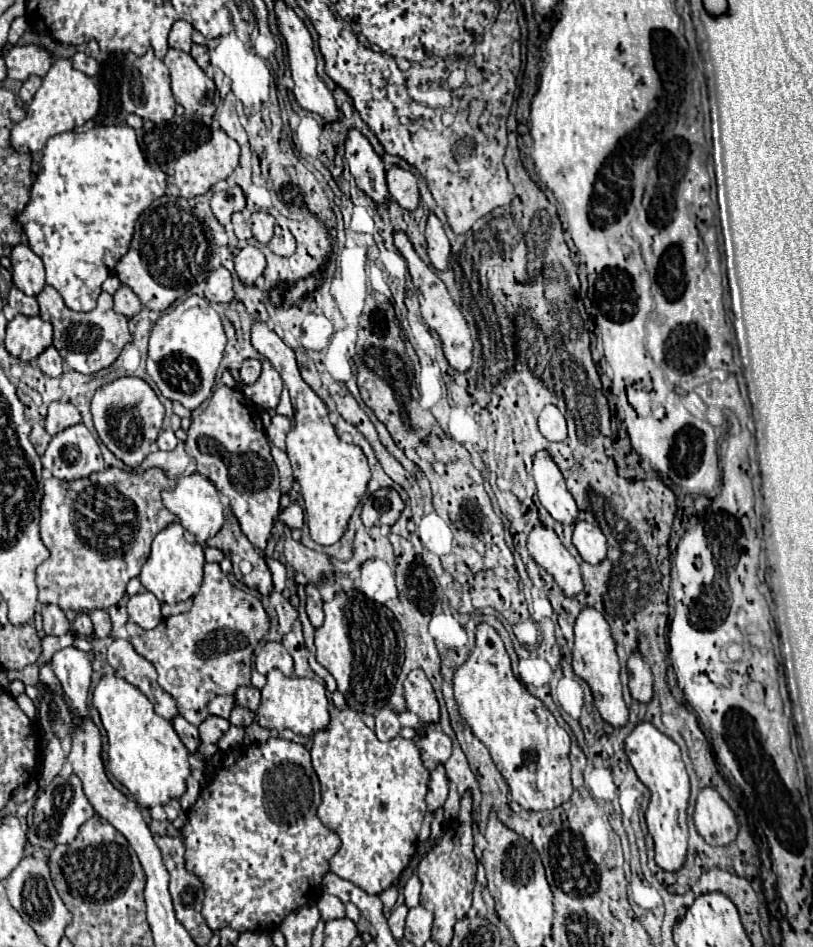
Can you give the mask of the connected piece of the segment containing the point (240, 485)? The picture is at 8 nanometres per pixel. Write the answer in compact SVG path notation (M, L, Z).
M219 384L209 400L209 406L193 418L187 430L185 452L197 462L197 472L205 474L215 488L229 498L231 510L235 512L243 534L259 552L263 552L279 510L281 490L269 440L253 402L247 400L239 388Z

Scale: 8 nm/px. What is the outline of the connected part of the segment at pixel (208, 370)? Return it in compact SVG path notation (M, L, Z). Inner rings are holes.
M192 294L181 304L163 312L163 316L153 324L149 336L147 374L165 398L179 400L185 408L193 410L211 396L225 344L227 336L219 314L205 298Z

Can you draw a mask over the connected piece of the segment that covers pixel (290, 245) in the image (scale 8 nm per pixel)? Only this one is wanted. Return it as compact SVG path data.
M275 226L275 236L267 244L273 254L279 256L291 256L295 252L295 238L291 236L289 230L283 230L281 226Z

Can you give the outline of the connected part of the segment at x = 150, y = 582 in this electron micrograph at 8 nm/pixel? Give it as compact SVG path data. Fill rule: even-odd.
M173 522L155 536L151 544L151 554L145 566L141 568L139 580L149 592L155 594L159 602L177 604L187 598L193 598L199 592L203 582L203 564L205 564L203 546L189 544L183 538L183 526L179 526L179 522Z

